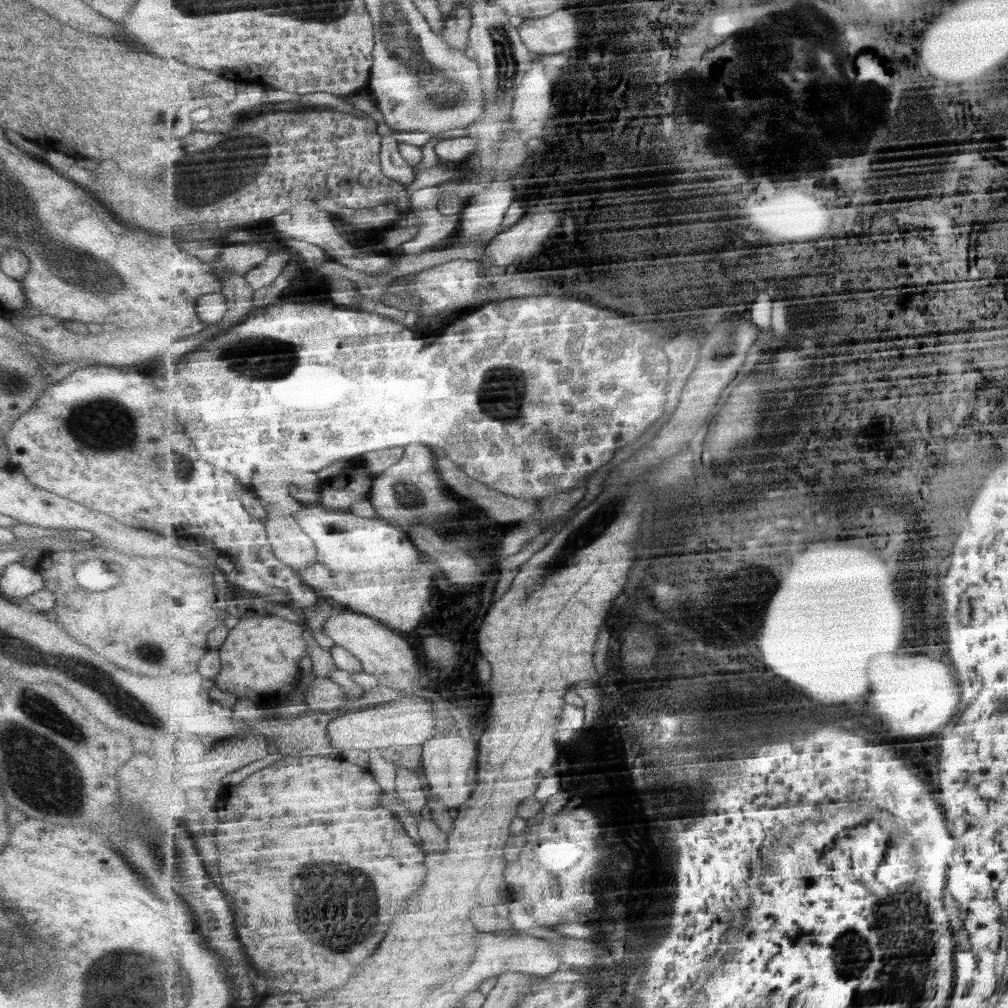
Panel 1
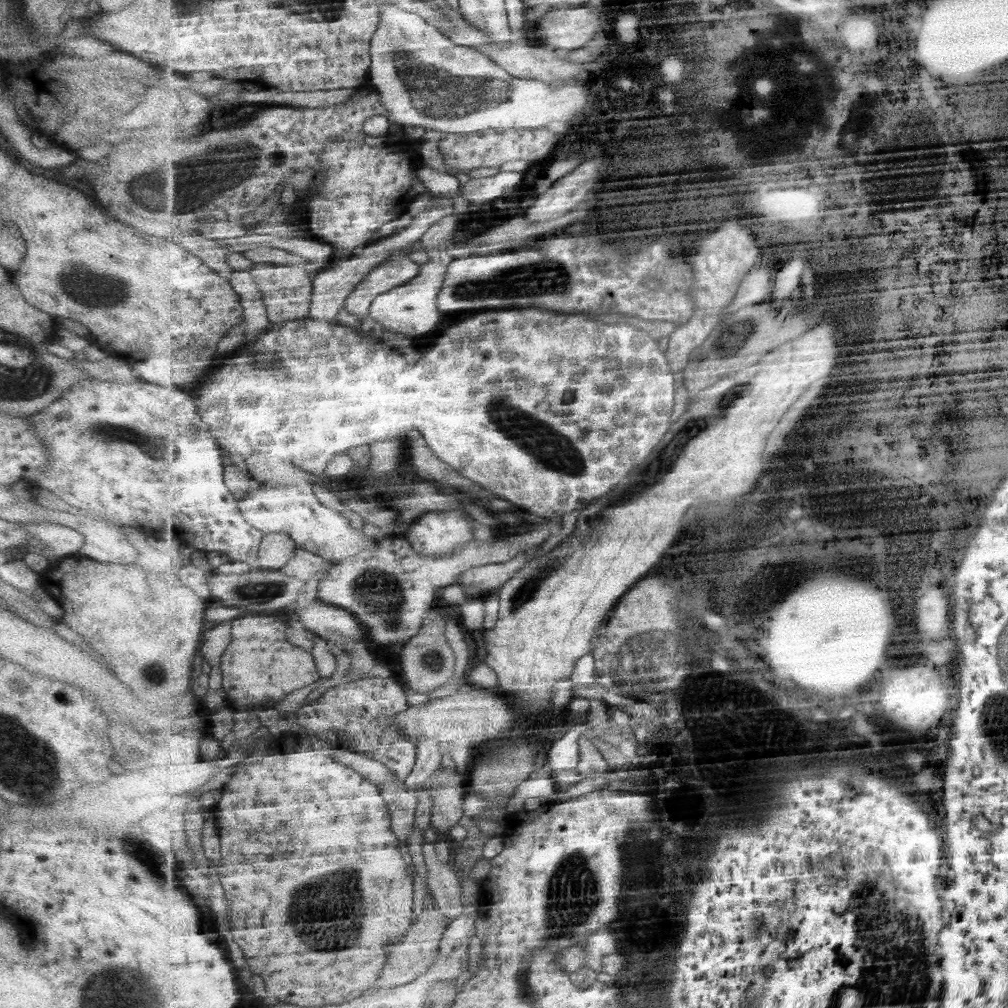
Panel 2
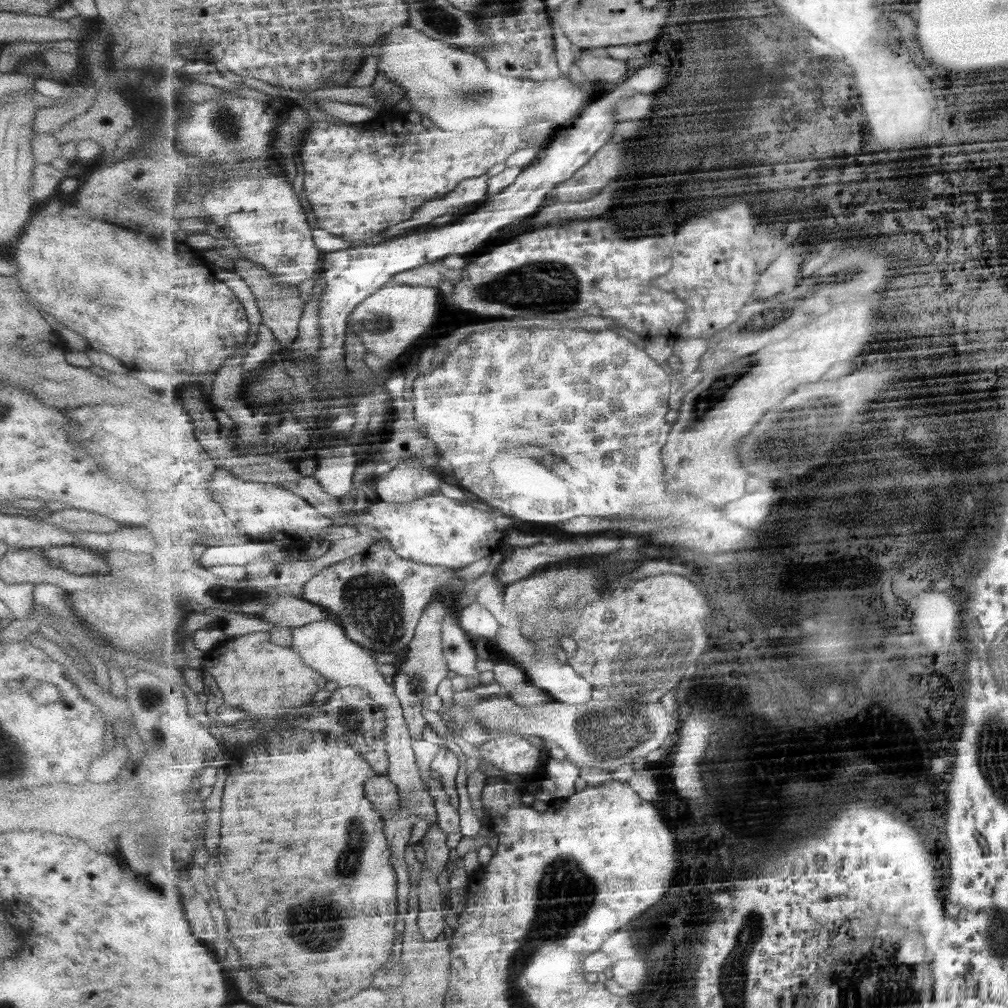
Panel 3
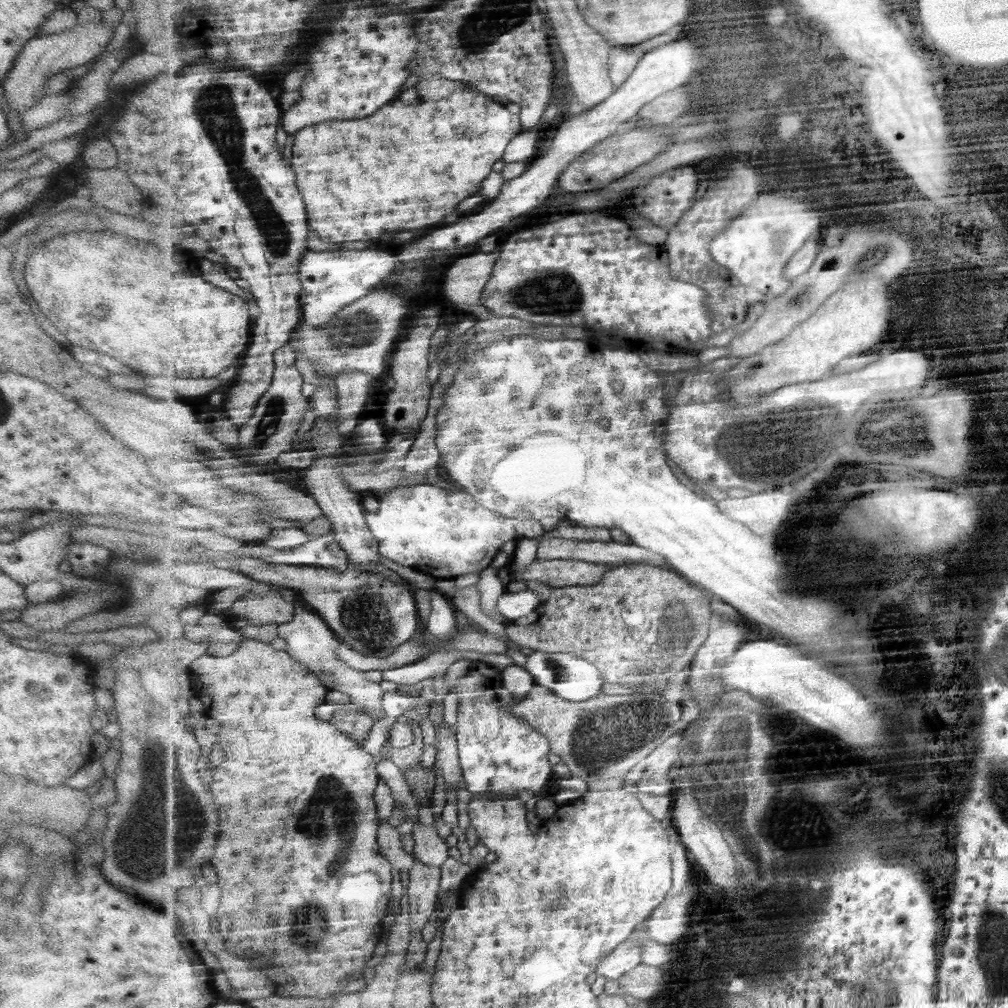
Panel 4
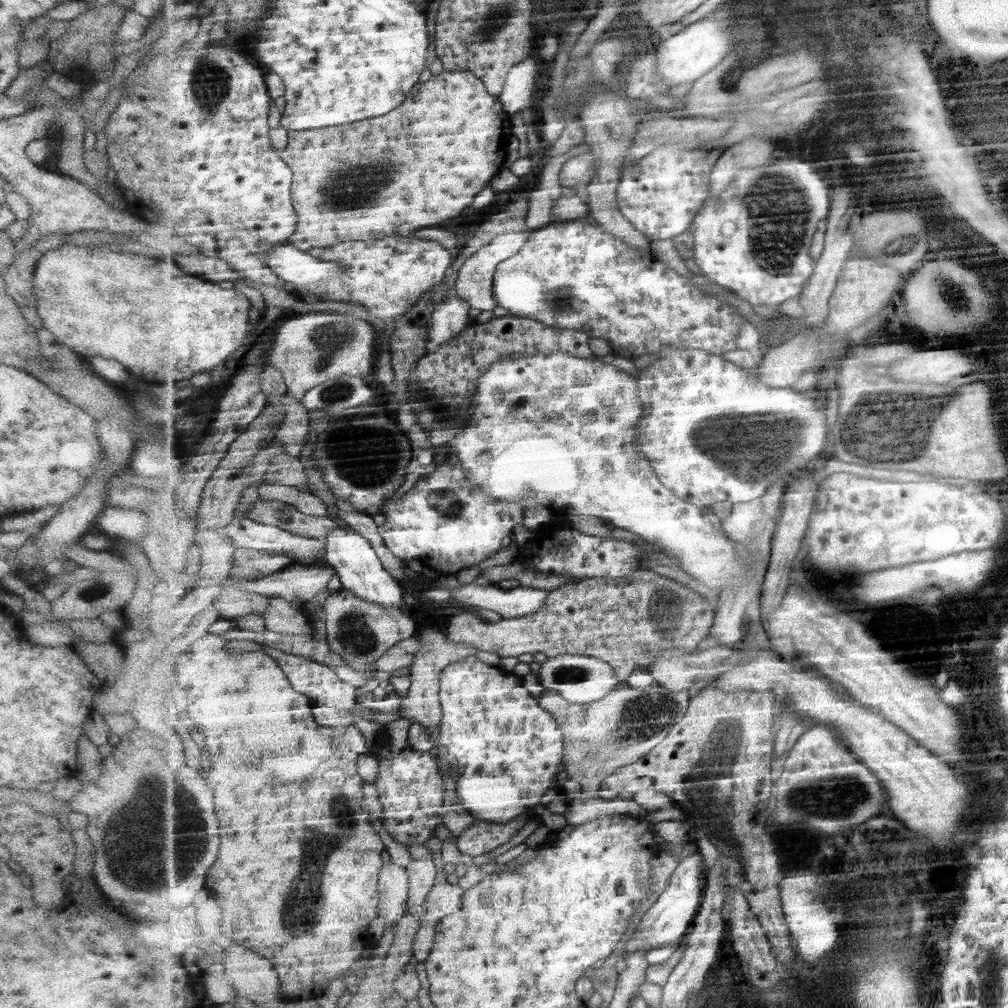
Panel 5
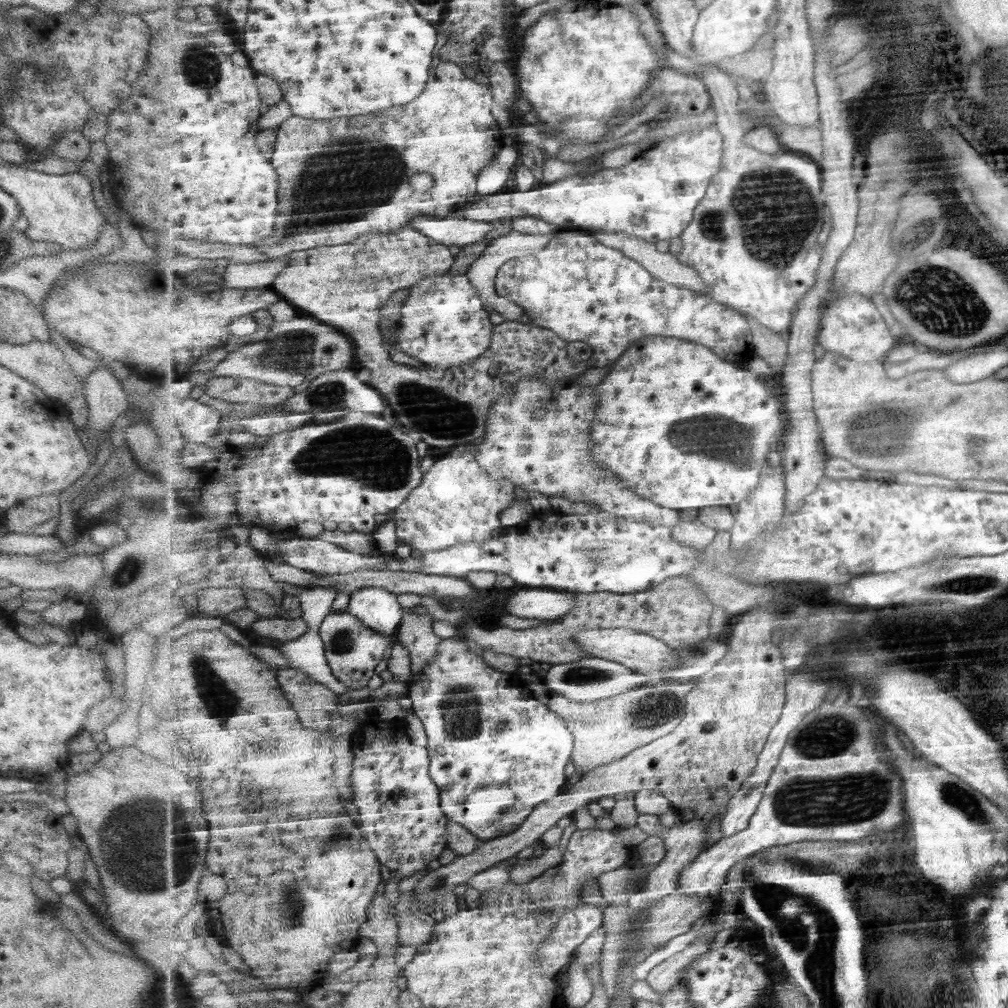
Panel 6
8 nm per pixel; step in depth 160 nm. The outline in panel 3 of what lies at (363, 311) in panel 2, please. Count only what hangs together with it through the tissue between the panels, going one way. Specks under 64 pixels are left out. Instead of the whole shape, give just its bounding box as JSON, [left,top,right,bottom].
[391,262,464,287]

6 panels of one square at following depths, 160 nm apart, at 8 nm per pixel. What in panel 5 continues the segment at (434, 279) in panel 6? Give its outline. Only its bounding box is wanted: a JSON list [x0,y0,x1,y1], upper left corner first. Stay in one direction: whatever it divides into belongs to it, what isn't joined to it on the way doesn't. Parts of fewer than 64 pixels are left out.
[428,290,477,351]

